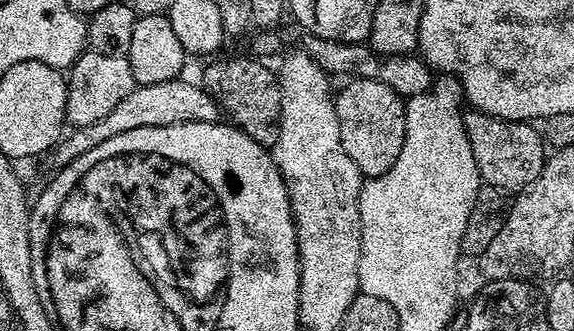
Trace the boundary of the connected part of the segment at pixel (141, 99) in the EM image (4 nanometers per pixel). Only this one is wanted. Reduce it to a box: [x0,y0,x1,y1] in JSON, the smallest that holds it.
[49,77,221,168]

